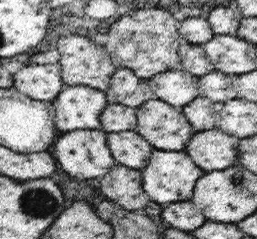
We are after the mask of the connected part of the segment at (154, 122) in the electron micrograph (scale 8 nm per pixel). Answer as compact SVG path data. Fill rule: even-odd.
M150 99L143 102L137 109L136 132L140 133L155 149L185 150L195 133L193 126L183 113L183 107L175 107L160 99Z

